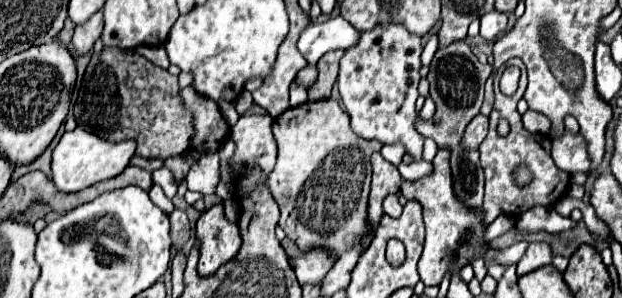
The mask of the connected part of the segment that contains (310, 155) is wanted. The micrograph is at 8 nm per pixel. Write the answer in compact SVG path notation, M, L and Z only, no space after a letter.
M335 99L307 101L299 107L287 109L273 123L273 133L279 143L279 155L275 169L265 175L265 183L279 203L279 225L287 237L297 243L301 251L323 247L327 253L339 255L351 247L367 247L373 239L371 227L367 227L367 199L371 191L371 155L381 149L379 141L367 141L353 133L347 111Z

